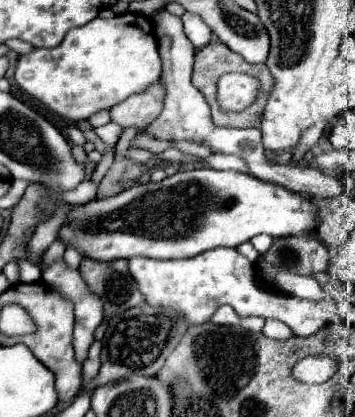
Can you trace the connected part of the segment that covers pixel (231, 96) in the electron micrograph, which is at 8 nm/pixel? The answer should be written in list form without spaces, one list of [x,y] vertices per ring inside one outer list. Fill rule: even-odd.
[[[243,73],[223,75],[219,81],[219,105],[225,111],[241,111],[253,103],[259,91],[259,81]]]

